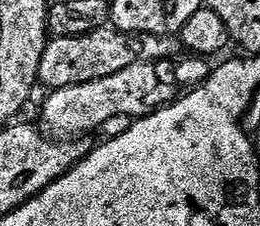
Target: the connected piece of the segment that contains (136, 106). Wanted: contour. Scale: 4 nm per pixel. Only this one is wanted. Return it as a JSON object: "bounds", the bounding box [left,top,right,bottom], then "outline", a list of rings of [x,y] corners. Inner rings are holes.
{"bounds":[41,56,211,136],"outline":[[[184,56],[185,58],[178,57],[176,60],[173,58],[160,58],[154,62],[136,62],[135,64],[127,64],[127,68],[119,68],[119,72],[111,72],[111,76],[103,76],[99,80],[87,80],[83,84],[71,84],[70,86],[64,86],[58,90],[49,90],[46,93],[45,103],[41,106],[41,118],[44,129],[53,136],[85,136],[90,132],[88,130],[96,131],[103,124],[103,120],[107,120],[110,116],[119,116],[120,114],[130,114],[133,119],[141,117],[143,114],[150,114],[151,111],[159,109],[165,105],[166,102],[174,102],[176,98],[180,98],[181,95],[186,94],[187,91],[193,90],[206,78],[209,74],[211,66],[204,57],[201,56]]]}

